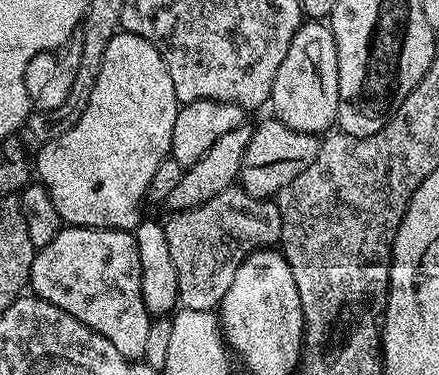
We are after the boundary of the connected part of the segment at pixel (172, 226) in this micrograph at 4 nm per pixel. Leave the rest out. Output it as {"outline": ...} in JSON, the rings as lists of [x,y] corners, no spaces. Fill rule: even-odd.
{"outline":[[[233,186],[220,192],[220,196],[212,196],[212,200],[204,200],[199,206],[193,206],[187,210],[180,210],[169,215],[170,219],[165,219],[166,235],[168,236],[168,252],[172,252],[172,264],[176,264],[176,284],[178,285],[178,300],[183,310],[214,310],[221,307],[224,300],[224,292],[232,288],[232,280],[236,280],[236,270],[245,260],[247,253],[251,250],[265,250],[273,247],[282,237],[282,225],[280,224],[280,212],[277,201],[268,198],[257,198],[252,196],[247,190],[240,186]]]}

